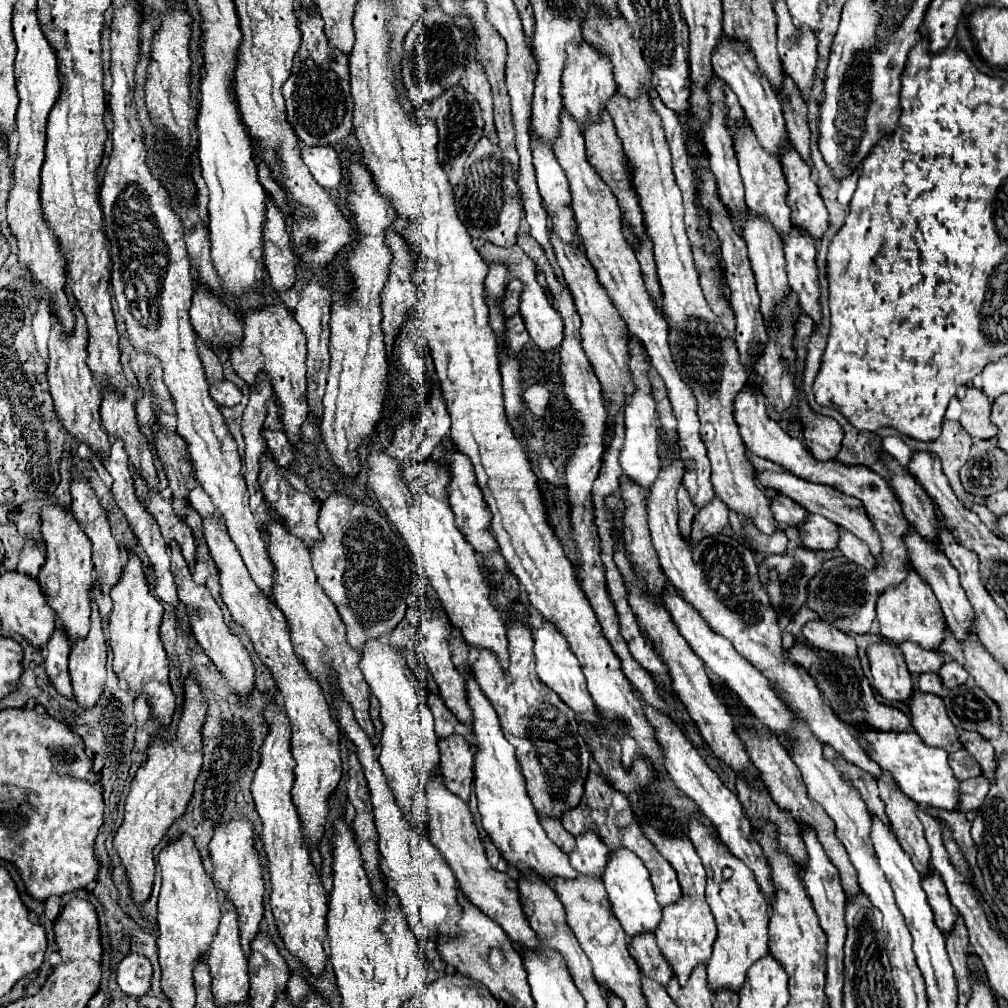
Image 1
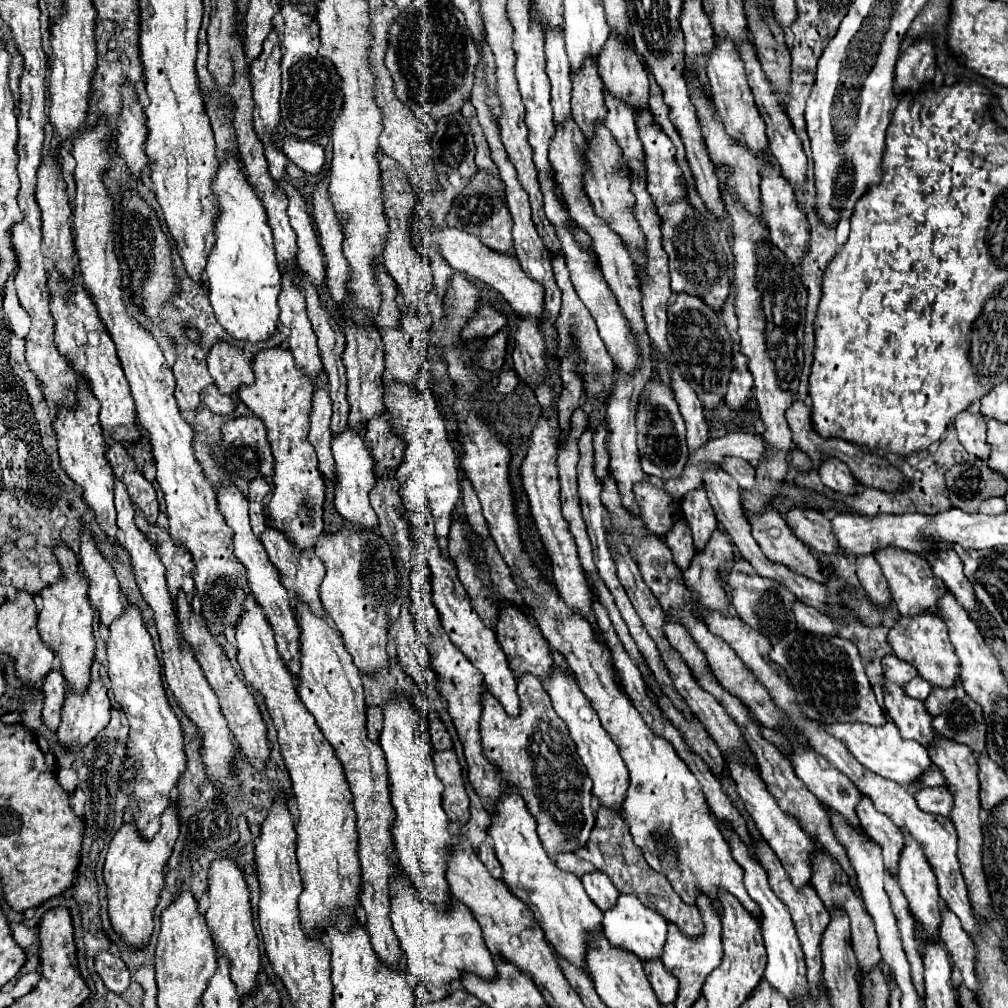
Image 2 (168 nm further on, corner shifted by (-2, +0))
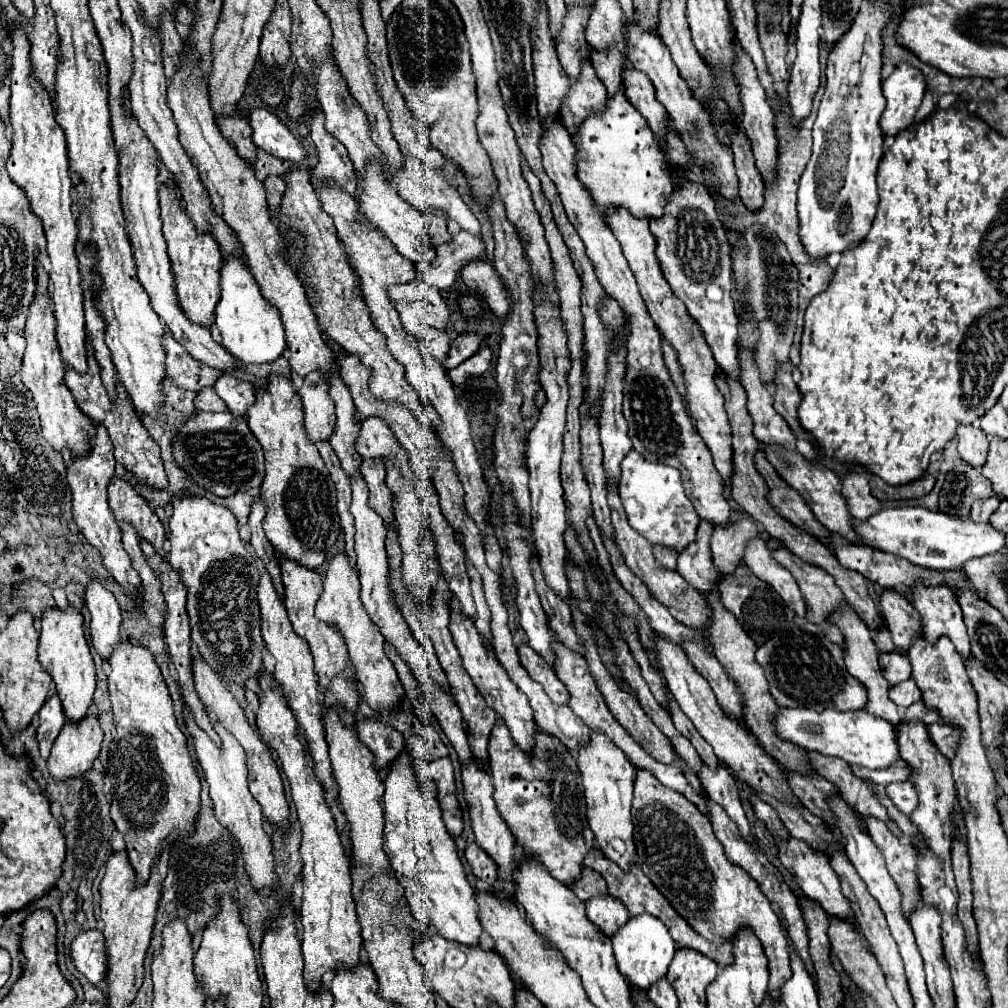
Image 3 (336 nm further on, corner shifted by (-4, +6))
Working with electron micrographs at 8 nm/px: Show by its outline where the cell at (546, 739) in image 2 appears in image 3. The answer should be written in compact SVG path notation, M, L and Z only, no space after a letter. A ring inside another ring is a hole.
M496 722L492 730L488 754L496 808L516 842L524 848L526 856L536 856L558 882L572 886L582 872L584 856L594 848L594 834L586 826L584 786L576 758L566 754L566 750L562 750L548 734L542 734L542 730L536 730L534 754L522 754L502 722Z

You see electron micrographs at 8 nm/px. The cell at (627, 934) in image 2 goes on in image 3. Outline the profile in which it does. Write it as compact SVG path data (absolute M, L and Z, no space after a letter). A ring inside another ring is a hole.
M640 914L638 918L630 918L630 922L622 926L618 934L614 934L612 946L614 946L618 972L630 982L632 988L640 992L646 992L652 984L656 984L666 976L668 966L676 954L674 940L670 938L666 926L662 926L662 922L658 922L658 918L650 914L644 914L644 916Z

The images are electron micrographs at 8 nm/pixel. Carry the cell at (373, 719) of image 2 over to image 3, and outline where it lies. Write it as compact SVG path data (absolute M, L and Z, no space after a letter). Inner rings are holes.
M358 720L356 730L360 742L374 756L374 768L378 770L380 776L384 776L392 760L396 760L404 748L402 734L390 726L384 726L378 720Z

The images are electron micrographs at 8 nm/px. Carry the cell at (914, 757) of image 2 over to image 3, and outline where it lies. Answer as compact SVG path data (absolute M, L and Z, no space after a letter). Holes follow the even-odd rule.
M778 708L778 712L772 714L772 724L782 742L790 742L806 752L836 756L848 764L860 764L864 768L888 768L900 758L894 728L886 720L874 718L866 710L840 712L826 708L816 712L810 708Z

